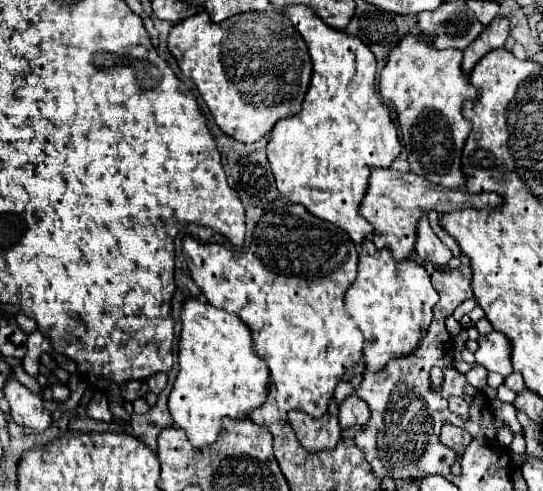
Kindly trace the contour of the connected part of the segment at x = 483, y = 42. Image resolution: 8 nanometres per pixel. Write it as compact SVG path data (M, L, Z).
M496 17L484 31L482 35L470 43L470 47L466 47L464 51L464 63L462 69L466 73L472 71L472 67L478 63L478 59L482 59L488 51L504 47L506 39L510 35L510 19L508 17Z

